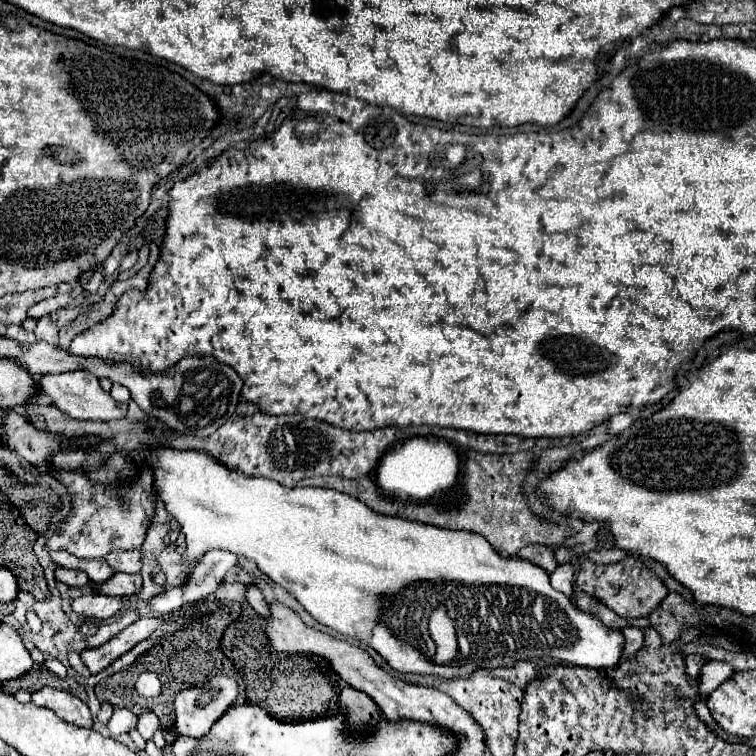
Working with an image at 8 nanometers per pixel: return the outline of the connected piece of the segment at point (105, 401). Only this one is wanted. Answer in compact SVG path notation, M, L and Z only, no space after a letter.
M75 370L75 372L65 372L65 374L47 374L41 376L41 394L53 398L53 404L69 414L71 418L79 420L119 420L127 416L127 404L115 402L109 392L105 392L99 386L99 378L93 376L91 372L85 370Z

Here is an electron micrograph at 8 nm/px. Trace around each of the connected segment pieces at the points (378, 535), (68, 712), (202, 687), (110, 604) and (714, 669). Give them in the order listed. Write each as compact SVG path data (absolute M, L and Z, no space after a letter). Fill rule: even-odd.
M157 448L151 452L149 464L153 468L153 476L155 476L155 490L161 496L161 500L165 502L167 510L177 518L177 522L181 524L181 532L187 538L187 550L185 556L187 560L199 560L199 556L203 556L205 552L213 550L213 548L221 548L221 550L229 550L235 552L237 556L243 558L251 558L257 568L275 584L279 584L281 588L285 588L287 592L291 592L303 606L305 610L319 622L325 624L345 636L351 636L367 646L371 646L373 650L377 650L385 662L399 670L399 672L413 672L413 674L435 674L435 676L443 676L443 678L457 678L457 676L469 676L475 670L493 670L493 668L507 668L513 666L519 660L551 660L551 662L563 662L563 664L573 664L573 666L583 666L583 668L591 668L591 670L609 670L609 668L617 668L623 656L623 646L625 646L625 636L621 630L613 630L607 628L599 618L579 610L571 598L567 598L563 592L555 590L549 584L549 574L535 566L529 560L523 558L503 558L499 556L493 546L487 542L487 538L473 534L473 532L461 532L461 530L445 530L445 528L437 528L437 526L427 526L423 522L409 522L403 520L399 516L385 516L379 514L375 510L371 510L369 506L365 506L363 502L359 502L357 498L337 492L337 490L329 490L329 488L285 488L273 480L267 478L249 478L249 476L239 476L237 472L225 468L223 464L219 464L213 456L209 456L207 452L195 452L195 450L173 450L173 448ZM449 596L449 604L445 604L447 608L457 608L457 620L455 620L455 628L457 628L457 654L453 660L449 662L437 662L435 654L435 642L431 640L429 632L427 632L427 622L431 612L439 606L439 602L443 602Z
M41 688L41 690L33 692L33 702L53 710L61 720L65 720L77 728L93 726L89 706L69 692L63 692L57 688Z
M213 676L193 688L179 692L175 696L175 714L177 714L175 728L177 728L177 732L183 736L193 736L193 738L205 736L211 730L211 726L215 724L215 720L219 720L223 716L223 712L227 712L227 708L231 708L235 704L237 692L239 692L237 682L229 676Z
M79 596L71 602L71 610L86 617L109 619L121 610L121 600L117 596Z
M707 662L699 672L699 694L709 696L719 684L727 680L727 662Z

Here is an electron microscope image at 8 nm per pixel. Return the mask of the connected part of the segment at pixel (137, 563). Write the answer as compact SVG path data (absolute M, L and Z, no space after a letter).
M129 550L129 552L111 552L107 554L107 562L117 570L117 572L141 572L143 558L139 550Z

